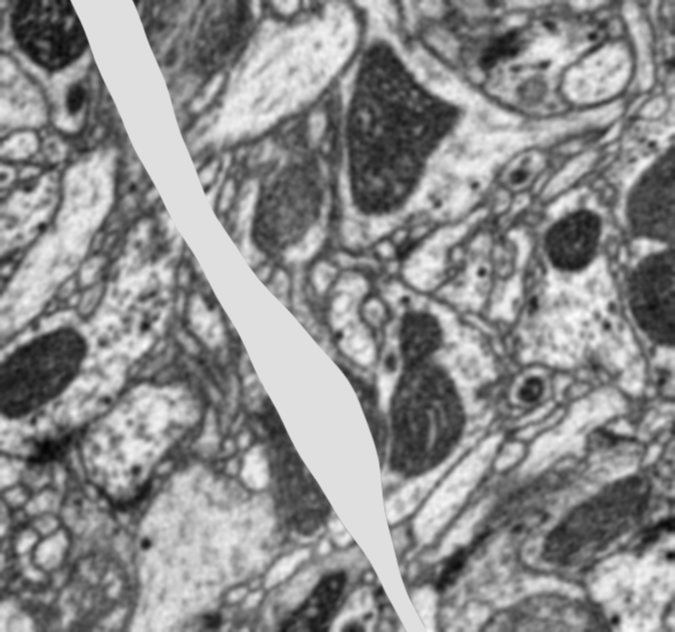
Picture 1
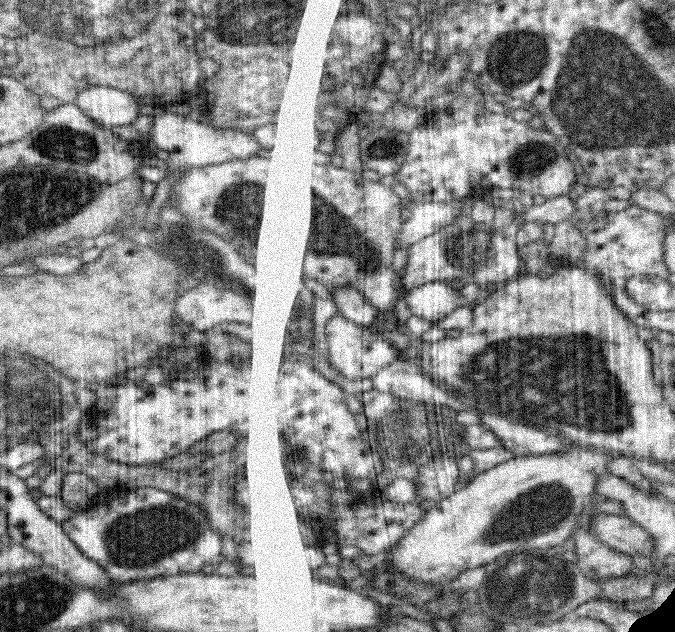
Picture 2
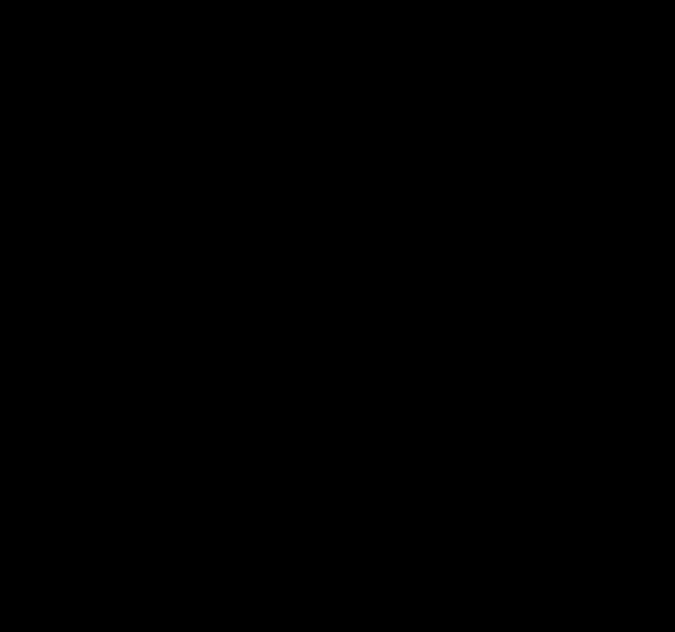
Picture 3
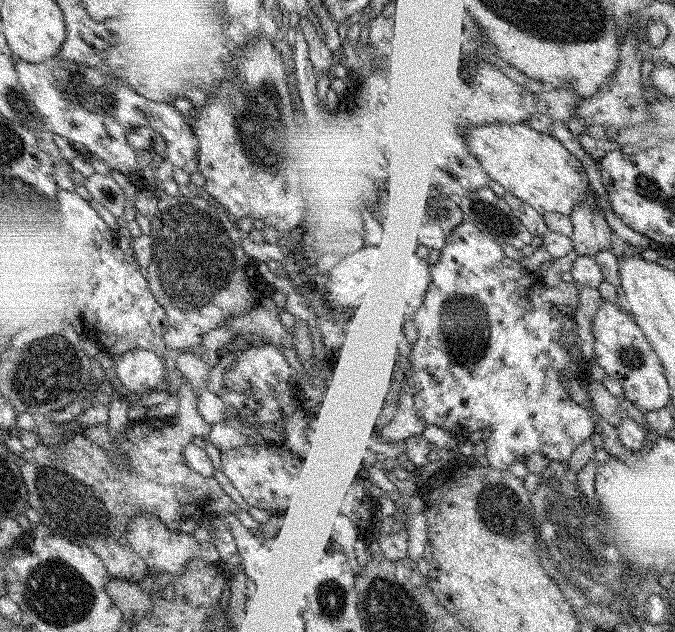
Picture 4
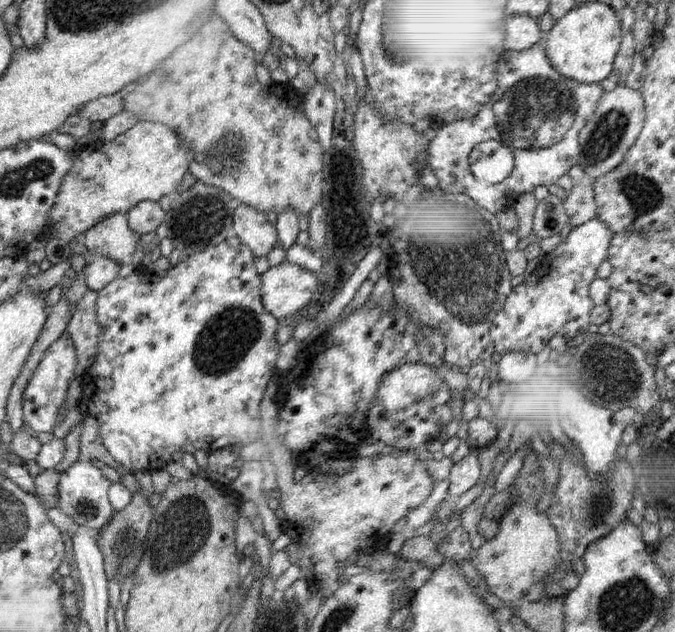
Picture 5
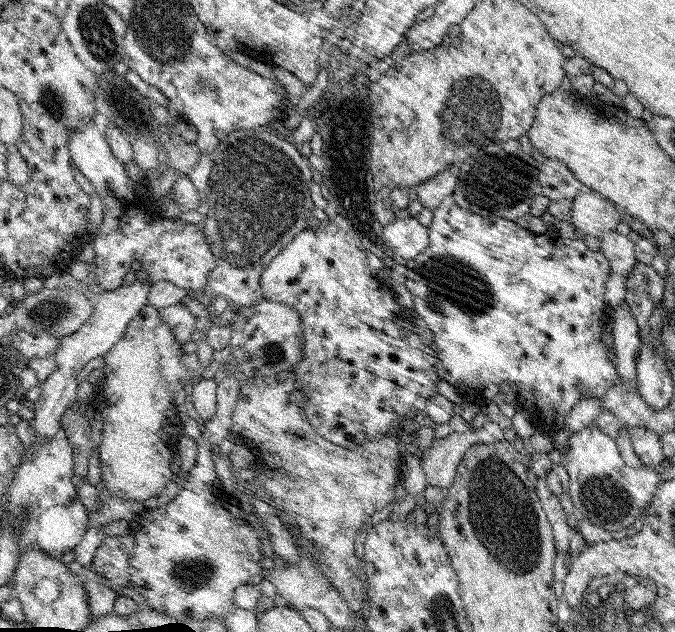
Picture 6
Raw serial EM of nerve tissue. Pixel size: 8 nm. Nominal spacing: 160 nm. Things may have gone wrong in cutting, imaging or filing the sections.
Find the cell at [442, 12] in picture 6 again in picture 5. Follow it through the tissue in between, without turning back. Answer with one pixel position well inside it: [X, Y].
[247, 22]

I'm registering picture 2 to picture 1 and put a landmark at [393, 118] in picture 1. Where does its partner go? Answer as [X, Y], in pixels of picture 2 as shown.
[566, 378]

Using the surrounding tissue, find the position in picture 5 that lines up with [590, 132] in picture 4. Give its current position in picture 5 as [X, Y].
[92, 122]

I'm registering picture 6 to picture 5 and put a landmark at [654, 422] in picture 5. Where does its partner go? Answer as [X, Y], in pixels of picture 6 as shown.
[13, 344]

